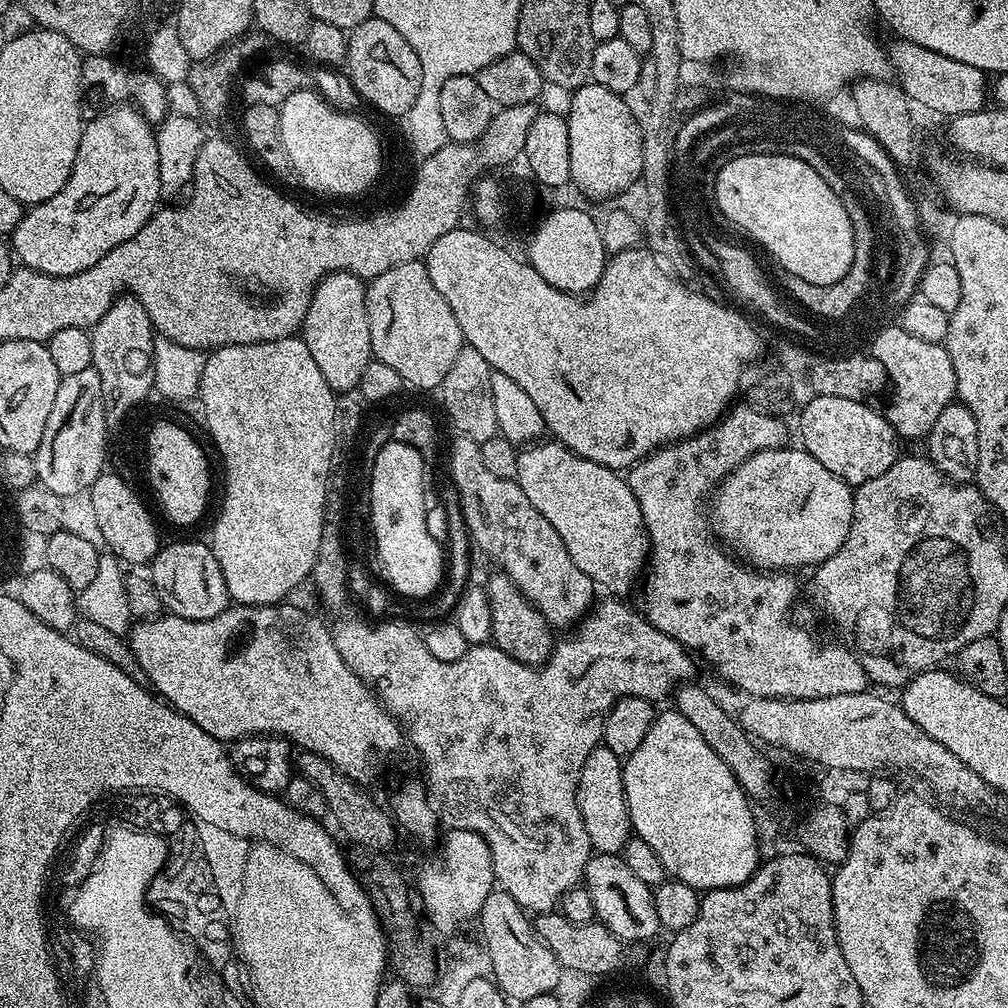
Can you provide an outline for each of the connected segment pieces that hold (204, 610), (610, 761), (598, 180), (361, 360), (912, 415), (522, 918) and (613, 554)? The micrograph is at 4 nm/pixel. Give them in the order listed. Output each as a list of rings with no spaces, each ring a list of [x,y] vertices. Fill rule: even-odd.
[[[180,540],[177,544],[165,543],[152,559],[150,579],[158,590],[161,605],[171,615],[187,620],[205,620],[222,614],[229,607],[228,587],[207,543],[199,544],[196,540]]]
[[[601,746],[594,749],[590,758],[586,758],[586,766],[582,766],[582,774],[578,778],[576,801],[593,853],[611,856],[623,853],[626,842],[632,839],[634,833],[624,793],[624,766],[622,758],[614,754],[614,750]]]
[[[587,83],[575,89],[570,102],[570,114],[567,116],[568,129],[570,130],[570,174],[571,183],[575,191],[580,192],[584,198],[596,195],[603,198],[607,192],[614,192],[618,186],[628,183],[632,177],[642,174],[642,128],[641,121],[632,113],[632,108],[627,104],[625,97],[614,90],[606,90],[606,86]]]
[[[331,272],[317,284],[302,325],[306,350],[314,354],[322,378],[339,394],[359,389],[362,370],[374,358],[370,318],[366,314],[366,284],[352,272]]]
[[[887,326],[872,337],[870,352],[882,362],[888,375],[892,401],[883,409],[883,414],[897,437],[909,436],[912,440],[927,437],[938,414],[942,414],[956,396],[954,366],[948,351],[943,344],[922,342],[922,338],[914,338],[914,334],[906,334],[906,330],[898,326]]]
[[[499,890],[492,891],[486,898],[486,902],[482,902],[482,910],[478,917],[479,924],[480,932],[484,935],[482,947],[486,953],[487,963],[490,965],[491,979],[496,981],[496,985],[509,1001],[519,1002],[555,993],[561,971],[558,958],[550,954],[550,946],[546,946],[546,942],[538,938],[536,925],[530,919],[529,913],[525,912],[522,906],[518,906],[518,902],[510,898],[510,894]]]
[[[533,442],[519,449],[516,484],[522,486],[522,491],[537,508],[538,514],[542,514],[542,518],[546,518],[546,522],[558,530],[558,538],[562,538],[566,550],[570,550],[570,558],[574,558],[578,570],[582,570],[582,574],[591,578],[593,584],[603,591],[605,588],[608,591],[605,593],[616,598],[627,597],[632,583],[641,579],[650,559],[648,531],[638,506],[638,498],[634,498],[627,479],[617,469],[590,462],[590,458],[582,458],[561,444],[544,443]]]

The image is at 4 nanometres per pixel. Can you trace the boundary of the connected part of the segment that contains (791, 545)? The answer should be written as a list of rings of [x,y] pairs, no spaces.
[[[792,447],[753,452],[716,485],[710,496],[710,512],[712,504],[711,515],[714,520],[716,515],[717,520],[715,535],[757,570],[819,566],[850,534],[853,489],[842,478],[830,474],[803,447]]]

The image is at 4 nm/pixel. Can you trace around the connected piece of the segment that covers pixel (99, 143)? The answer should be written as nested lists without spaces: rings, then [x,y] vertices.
[[[113,106],[87,121],[66,186],[45,204],[31,205],[10,233],[10,247],[23,267],[51,276],[90,270],[114,246],[134,238],[161,203],[158,142],[153,125],[135,106]]]

